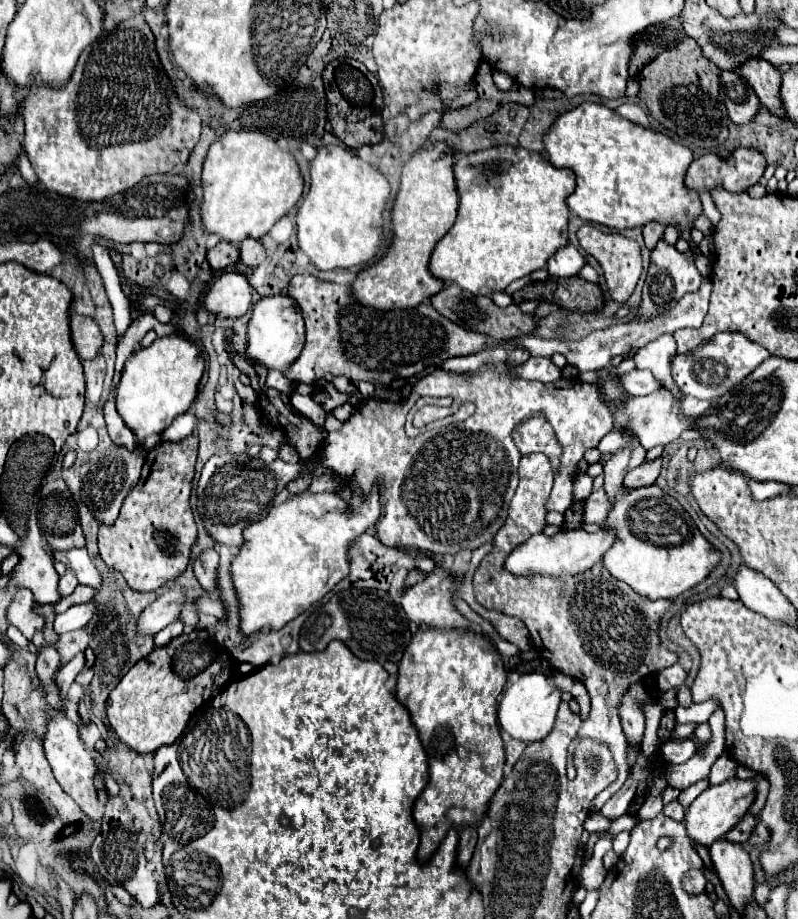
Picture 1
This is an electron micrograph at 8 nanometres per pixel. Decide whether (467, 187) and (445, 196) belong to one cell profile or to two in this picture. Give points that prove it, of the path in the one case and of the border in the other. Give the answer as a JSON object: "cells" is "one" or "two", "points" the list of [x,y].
{"cells":"two","points":[[433,275],[429,270],[432,253],[438,241],[454,226],[459,207],[459,197],[452,167],[454,157]]}

